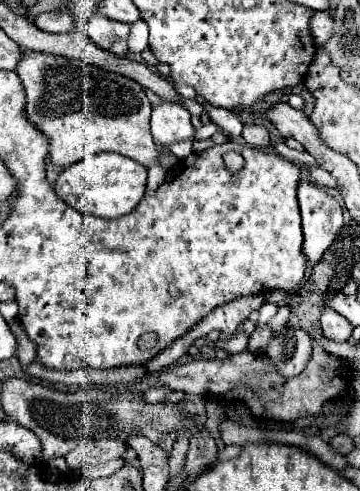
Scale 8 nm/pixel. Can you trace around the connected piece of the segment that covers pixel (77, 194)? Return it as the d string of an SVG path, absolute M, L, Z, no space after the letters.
M97 153L93 157L81 159L67 167L63 173L59 173L55 181L55 193L61 197L67 205L95 217L103 219L115 219L131 213L141 197L145 195L145 181L147 181L147 169L139 163L133 163L131 159L125 159L117 153Z

